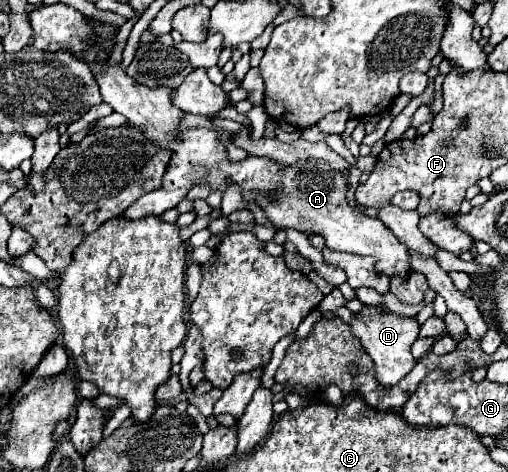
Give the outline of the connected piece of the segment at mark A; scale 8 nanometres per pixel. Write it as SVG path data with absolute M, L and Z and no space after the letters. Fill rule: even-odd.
M91 63L91 71L101 87L101 97L109 103L117 113L125 115L131 127L143 131L149 143L155 143L159 149L171 151L171 161L167 165L167 173L163 175L161 189L155 189L135 201L123 215L127 219L141 219L145 215L163 215L167 209L177 207L193 185L207 183L211 191L225 193L229 183L241 187L243 193L255 193L255 203L263 209L265 217L277 229L297 229L307 235L321 235L325 245L333 251L347 251L355 255L369 255L375 257L375 269L385 273L387 277L401 275L405 277L409 267L409 253L399 239L379 221L359 213L357 209L349 207L345 199L347 185L343 183L343 175L339 171L331 171L327 163L315 163L315 159L307 159L307 163L297 163L297 173L293 165L281 165L267 157L245 157L243 161L229 161L227 149L219 143L215 131L181 131L179 123L183 119L183 111L171 103L171 89L157 87L149 89L139 85L135 79L125 75L125 67L115 65L105 69L105 63ZM281 187L281 193L279 193ZM275 195L275 199L273 199Z

